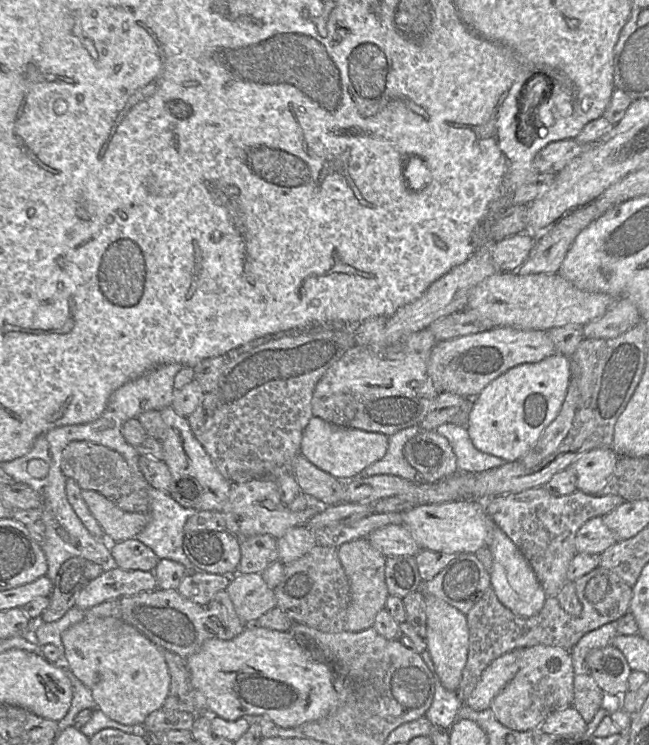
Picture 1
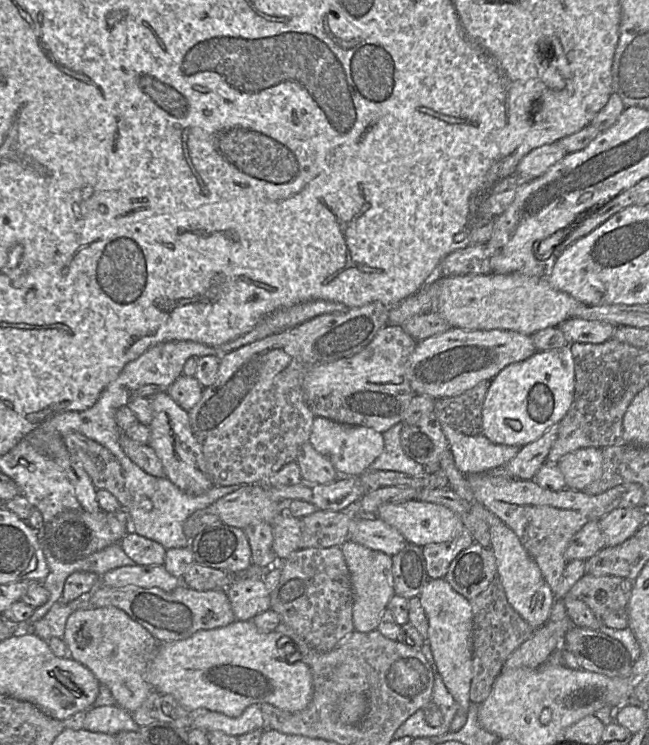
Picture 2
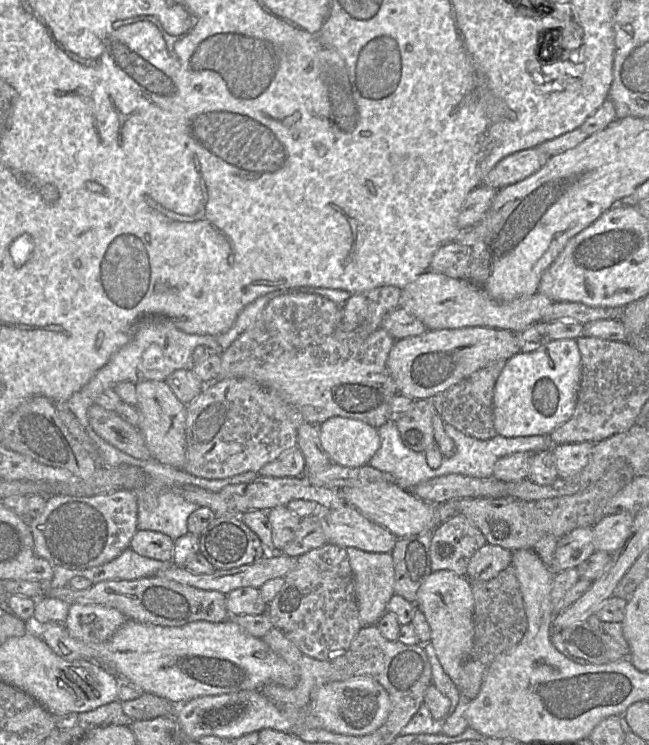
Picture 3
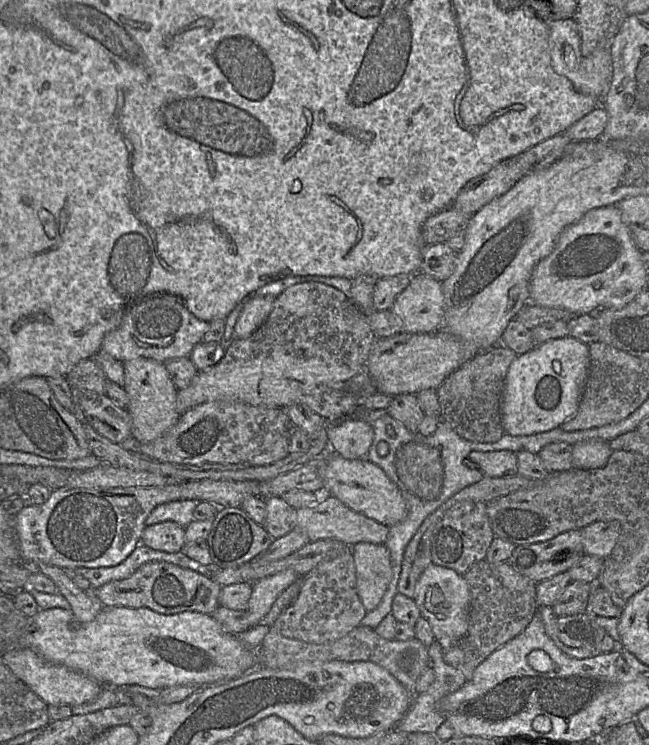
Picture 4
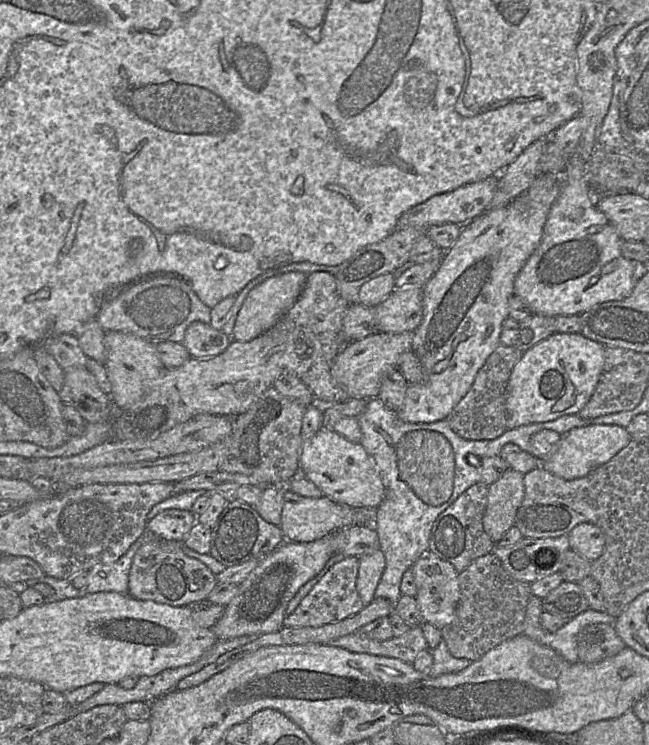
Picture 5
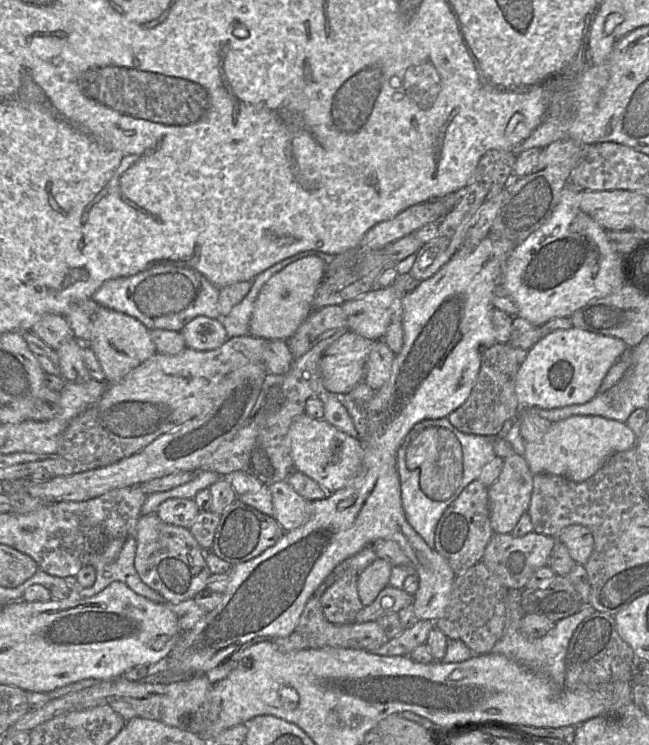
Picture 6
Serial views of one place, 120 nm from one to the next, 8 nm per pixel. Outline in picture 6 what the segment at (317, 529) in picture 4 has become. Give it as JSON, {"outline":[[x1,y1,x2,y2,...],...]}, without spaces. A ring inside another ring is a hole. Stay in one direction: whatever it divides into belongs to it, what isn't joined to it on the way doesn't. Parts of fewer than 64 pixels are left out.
{"outline":[[287,481,273,483,269,488,273,517,285,532,302,526,308,520,311,502,297,494]]}

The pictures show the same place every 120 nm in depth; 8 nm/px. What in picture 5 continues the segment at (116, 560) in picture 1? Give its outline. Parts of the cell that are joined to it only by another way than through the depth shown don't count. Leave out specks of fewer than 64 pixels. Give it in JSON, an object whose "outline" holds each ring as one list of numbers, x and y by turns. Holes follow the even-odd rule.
{"outline":[[167,509,148,521,147,533,167,541,184,542,196,522,192,511]]}

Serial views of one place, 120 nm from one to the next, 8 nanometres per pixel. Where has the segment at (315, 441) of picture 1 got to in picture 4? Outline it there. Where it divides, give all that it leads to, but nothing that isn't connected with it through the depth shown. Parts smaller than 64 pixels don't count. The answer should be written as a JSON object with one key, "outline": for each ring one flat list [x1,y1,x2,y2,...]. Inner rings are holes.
{"outline":[[345,418,331,423,328,428,328,454,334,453,345,459,362,459,368,454,374,432,372,425,363,420]]}

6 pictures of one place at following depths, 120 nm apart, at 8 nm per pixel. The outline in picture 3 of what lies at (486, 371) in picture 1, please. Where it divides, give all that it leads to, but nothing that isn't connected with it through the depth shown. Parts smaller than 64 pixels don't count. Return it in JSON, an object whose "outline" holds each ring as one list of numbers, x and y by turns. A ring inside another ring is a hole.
{"outline":[[489,327,427,330,418,336,395,340,387,368,398,394,412,400,430,400,491,362,508,360,519,352,517,334,509,330]]}

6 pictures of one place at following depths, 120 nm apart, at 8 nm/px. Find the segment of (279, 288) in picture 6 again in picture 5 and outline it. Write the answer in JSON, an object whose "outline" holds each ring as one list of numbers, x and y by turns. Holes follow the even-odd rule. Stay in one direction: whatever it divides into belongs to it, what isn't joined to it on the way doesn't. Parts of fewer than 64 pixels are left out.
{"outline":[[290,271,270,277,252,289,238,313,232,339,239,342,248,342,273,327,295,304,303,290,306,279,306,274]]}

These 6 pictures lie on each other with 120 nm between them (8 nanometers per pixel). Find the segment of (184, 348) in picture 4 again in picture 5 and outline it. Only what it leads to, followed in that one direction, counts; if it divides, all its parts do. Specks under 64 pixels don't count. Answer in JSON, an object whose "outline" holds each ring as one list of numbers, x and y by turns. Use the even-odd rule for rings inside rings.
{"outline":[[157,277,138,283,106,302,97,319,105,332,132,333,156,346,165,341,183,343,187,327,194,321,209,324,210,316,211,308,200,300,188,281]]}

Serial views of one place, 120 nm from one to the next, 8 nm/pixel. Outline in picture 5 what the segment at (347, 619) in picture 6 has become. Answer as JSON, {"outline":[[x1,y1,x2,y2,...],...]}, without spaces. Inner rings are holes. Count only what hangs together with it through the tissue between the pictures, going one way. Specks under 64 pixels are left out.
{"outline":[[355,556,345,557,334,564,302,599,295,611,284,618,283,627,321,627,360,612,365,605,356,590,358,566,359,558]]}

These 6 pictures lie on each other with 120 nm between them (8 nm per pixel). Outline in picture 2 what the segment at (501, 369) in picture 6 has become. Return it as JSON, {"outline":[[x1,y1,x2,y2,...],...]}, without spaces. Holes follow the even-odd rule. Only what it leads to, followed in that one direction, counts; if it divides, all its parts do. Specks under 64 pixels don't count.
{"outline":[[481,381,458,396,435,399,434,413,440,424,467,436,482,434,482,407,490,381]]}

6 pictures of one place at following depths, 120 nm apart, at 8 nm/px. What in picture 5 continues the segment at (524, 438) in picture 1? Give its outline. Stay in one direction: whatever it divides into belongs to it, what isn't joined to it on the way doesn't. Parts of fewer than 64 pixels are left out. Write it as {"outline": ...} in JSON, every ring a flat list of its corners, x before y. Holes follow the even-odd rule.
{"outline":[[556,332,527,351,507,383,507,429,578,414,591,398,602,373,605,347,581,333]]}

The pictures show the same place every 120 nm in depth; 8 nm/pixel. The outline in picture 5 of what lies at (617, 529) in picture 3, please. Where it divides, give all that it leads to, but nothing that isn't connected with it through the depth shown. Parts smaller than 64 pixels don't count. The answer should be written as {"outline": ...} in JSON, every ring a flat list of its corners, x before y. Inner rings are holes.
{"outline":[[580,523,568,534,570,549,590,562,598,559,605,547,603,531,592,523]]}

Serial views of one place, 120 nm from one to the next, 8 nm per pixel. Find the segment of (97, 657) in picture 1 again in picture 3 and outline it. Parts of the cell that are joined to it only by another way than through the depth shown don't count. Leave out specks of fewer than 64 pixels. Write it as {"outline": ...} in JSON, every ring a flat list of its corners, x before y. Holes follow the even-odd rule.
{"outline":[[71,604,65,627,72,637,97,644,110,639,127,620,128,618,115,608]]}

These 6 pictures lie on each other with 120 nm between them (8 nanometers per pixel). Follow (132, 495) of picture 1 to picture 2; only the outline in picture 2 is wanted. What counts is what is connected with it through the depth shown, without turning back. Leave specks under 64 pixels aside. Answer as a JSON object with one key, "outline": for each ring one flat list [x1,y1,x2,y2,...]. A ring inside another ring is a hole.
{"outline":[[70,431,63,439,72,457,90,476,95,488,107,490,116,497,122,509,128,509,130,496,117,458,103,445,80,432]]}

